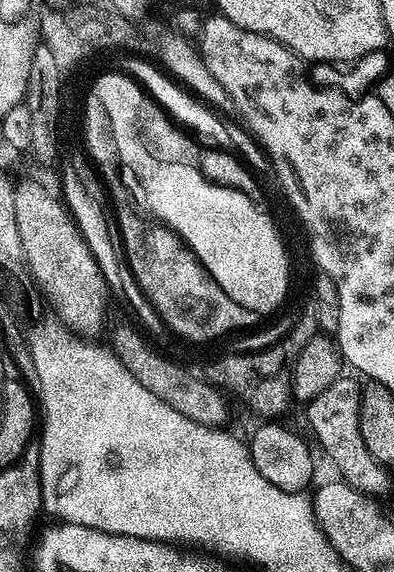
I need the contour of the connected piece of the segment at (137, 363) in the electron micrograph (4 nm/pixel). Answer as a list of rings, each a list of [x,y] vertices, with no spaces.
[[[130,326],[118,327],[112,336],[113,353],[126,370],[140,383],[144,389],[155,394],[168,406],[172,406],[186,418],[191,418],[194,422],[208,427],[223,427],[228,418],[228,408],[223,393],[209,381],[196,380],[190,373],[182,370],[177,361],[173,362],[154,352],[147,342]]]

